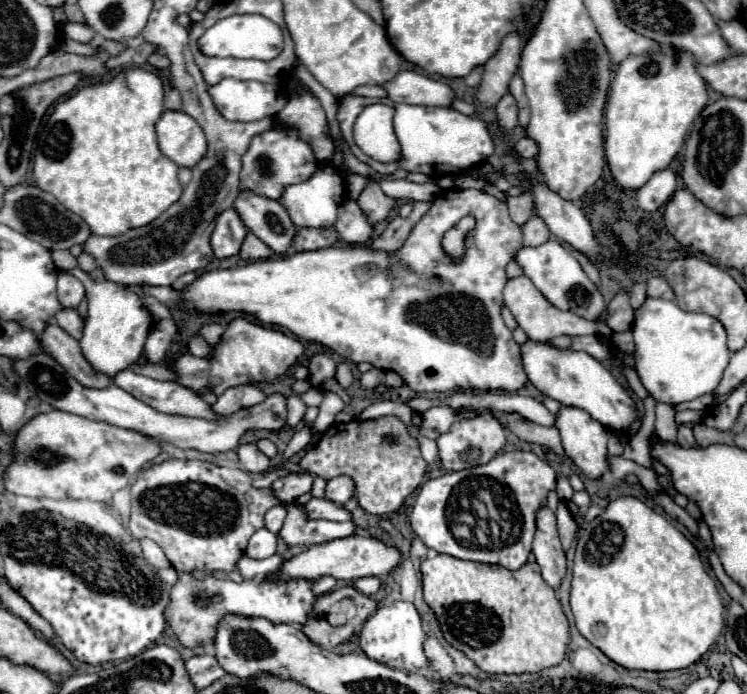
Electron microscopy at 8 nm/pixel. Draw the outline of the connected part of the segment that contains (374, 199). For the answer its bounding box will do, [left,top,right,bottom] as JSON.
[357,178,395,224]

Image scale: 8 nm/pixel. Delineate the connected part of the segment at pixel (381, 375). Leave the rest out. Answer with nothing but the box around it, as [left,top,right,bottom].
[360,368,385,389]

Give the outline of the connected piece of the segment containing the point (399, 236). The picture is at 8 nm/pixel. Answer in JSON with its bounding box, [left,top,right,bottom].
[371,202,431,252]

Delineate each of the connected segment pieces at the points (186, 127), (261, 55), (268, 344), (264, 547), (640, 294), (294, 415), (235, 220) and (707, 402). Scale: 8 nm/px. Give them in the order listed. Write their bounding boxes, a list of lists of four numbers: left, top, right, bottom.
[[155,110,207,168],[199,14,283,60],[171,316,305,396],[245,528,277,560],[629,284,645,310],[281,394,307,430],[211,208,247,258],[675,394,715,412]]

